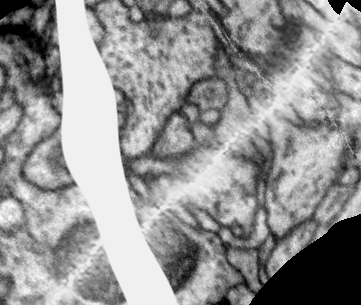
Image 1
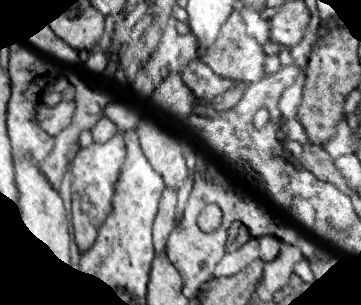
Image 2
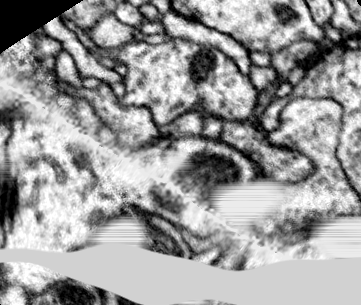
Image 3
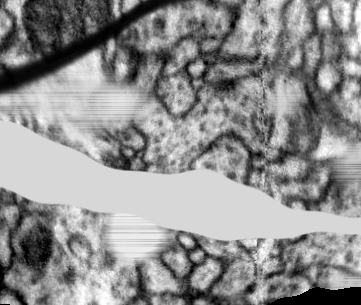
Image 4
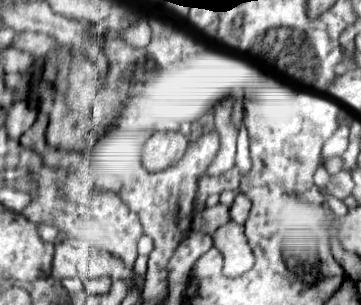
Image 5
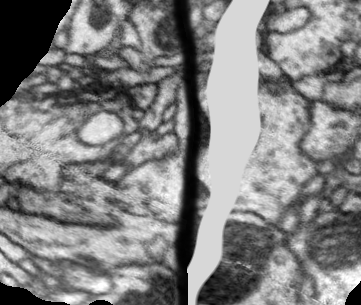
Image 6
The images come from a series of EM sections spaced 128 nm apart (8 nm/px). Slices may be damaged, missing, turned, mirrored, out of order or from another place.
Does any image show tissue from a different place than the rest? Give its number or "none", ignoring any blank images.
2

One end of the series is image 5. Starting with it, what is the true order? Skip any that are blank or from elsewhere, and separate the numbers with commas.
5, 4, 1, 3, 6

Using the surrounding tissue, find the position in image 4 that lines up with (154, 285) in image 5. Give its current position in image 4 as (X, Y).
(185, 272)

